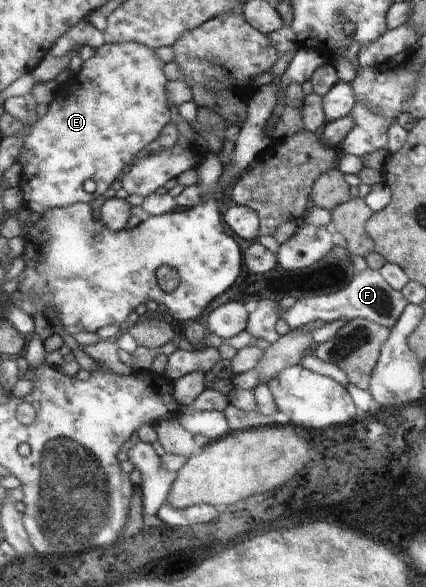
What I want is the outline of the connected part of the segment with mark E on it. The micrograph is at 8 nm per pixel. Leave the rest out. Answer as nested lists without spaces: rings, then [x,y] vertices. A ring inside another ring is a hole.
[[[136,41],[121,42],[118,44],[105,43],[97,48],[89,59],[83,61],[81,71],[76,74],[72,80],[68,81],[67,84],[63,84],[58,88],[54,100],[48,105],[46,114],[38,117],[36,123],[25,130],[26,140],[21,149],[21,155],[18,156],[19,164],[25,168],[25,174],[19,184],[23,193],[23,206],[25,208],[42,214],[45,210],[68,206],[77,202],[90,203],[90,200],[102,196],[102,194],[112,186],[112,182],[122,174],[124,166],[132,164],[134,158],[136,158],[136,154],[138,154],[142,148],[146,148],[150,142],[156,140],[156,136],[160,134],[160,130],[164,128],[164,124],[170,120],[170,108],[168,108],[168,102],[166,102],[168,80],[166,80],[166,76],[164,76],[164,72],[162,72],[162,66],[164,66],[164,62],[158,58],[152,47]],[[86,180],[94,180],[94,182],[96,182],[96,191],[88,193],[84,190],[82,186],[84,186]]]

